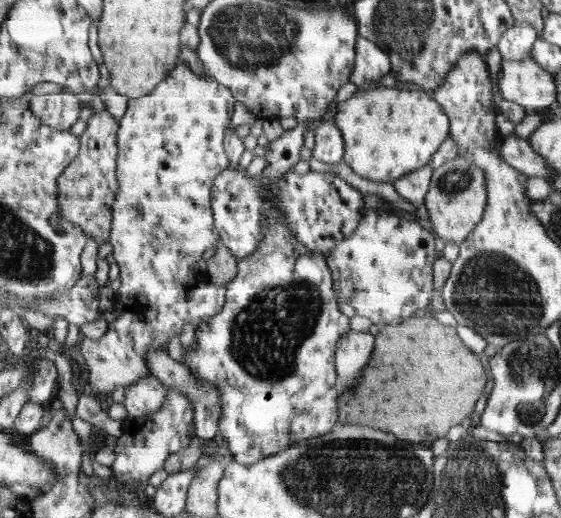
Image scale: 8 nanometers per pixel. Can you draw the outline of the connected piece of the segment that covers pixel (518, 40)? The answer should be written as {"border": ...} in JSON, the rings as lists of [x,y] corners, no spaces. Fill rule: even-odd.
{"border":[[[515,22],[499,42],[498,48],[505,60],[523,60],[532,57],[533,46],[539,38],[539,30],[531,22]]]}

